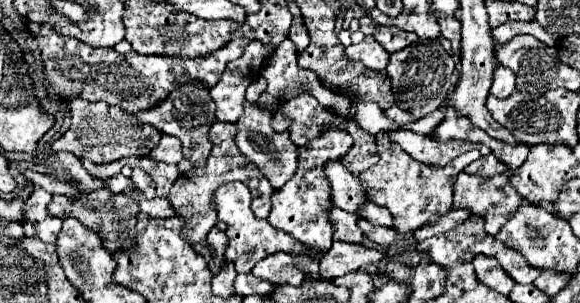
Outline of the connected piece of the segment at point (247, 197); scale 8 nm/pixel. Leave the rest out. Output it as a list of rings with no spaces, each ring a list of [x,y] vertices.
[[[227,182],[221,184],[215,192],[215,206],[217,206],[217,218],[223,220],[227,224],[227,236],[229,236],[229,246],[225,250],[225,260],[235,264],[237,272],[251,272],[251,268],[263,260],[265,256],[273,254],[273,252],[295,252],[295,254],[305,254],[307,248],[293,240],[287,232],[273,228],[267,220],[259,220],[253,216],[249,204],[251,204],[251,194],[249,188],[243,182]]]

